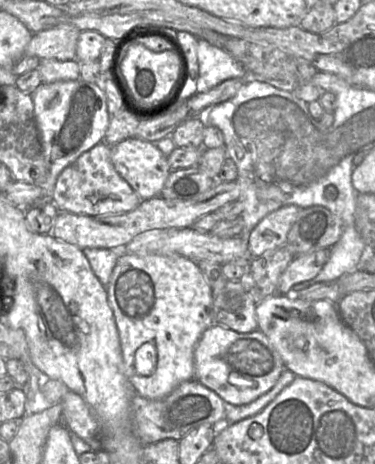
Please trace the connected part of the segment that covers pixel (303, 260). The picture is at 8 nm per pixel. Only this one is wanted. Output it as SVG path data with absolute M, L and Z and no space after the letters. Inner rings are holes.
M320 249L297 256L283 272L277 294L286 295L299 283L313 279L323 268L330 254L330 249Z

